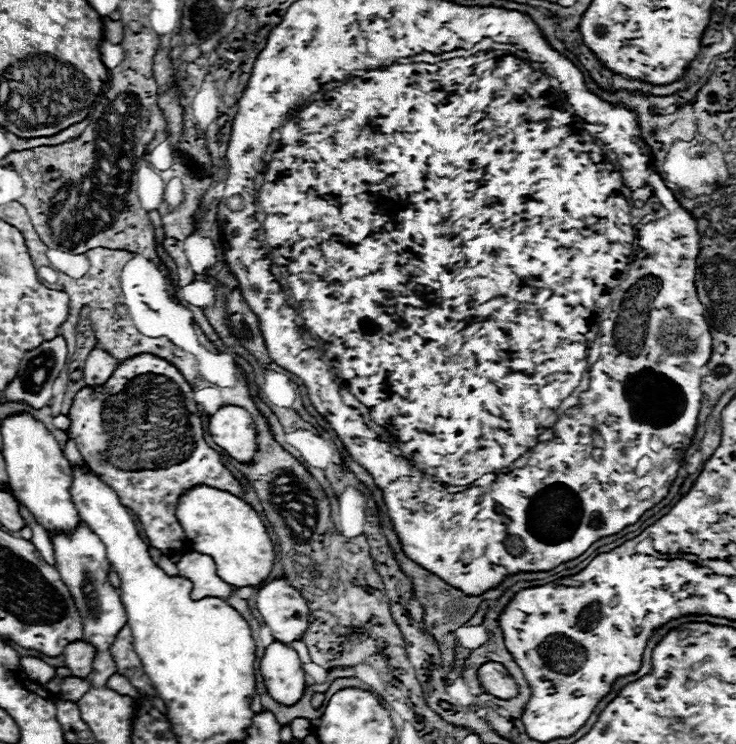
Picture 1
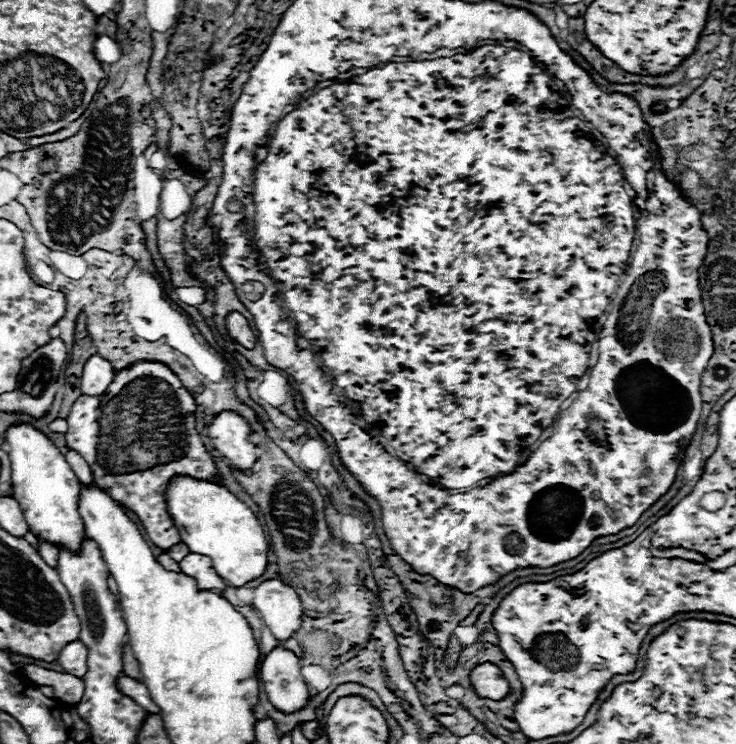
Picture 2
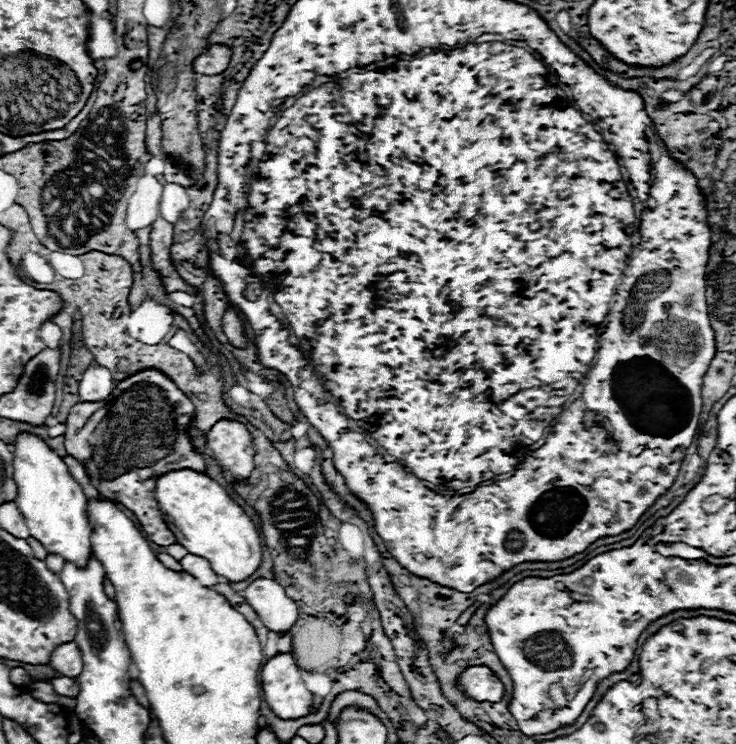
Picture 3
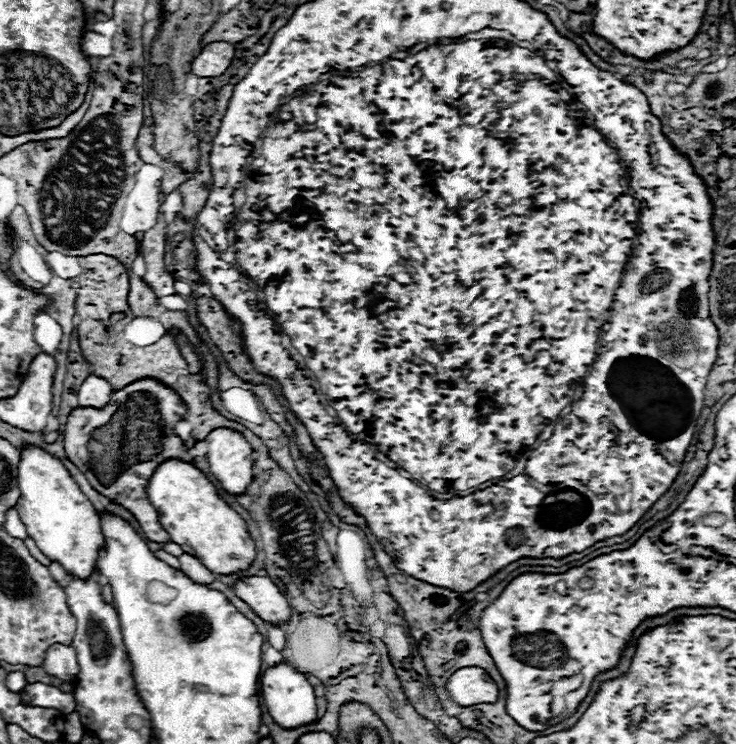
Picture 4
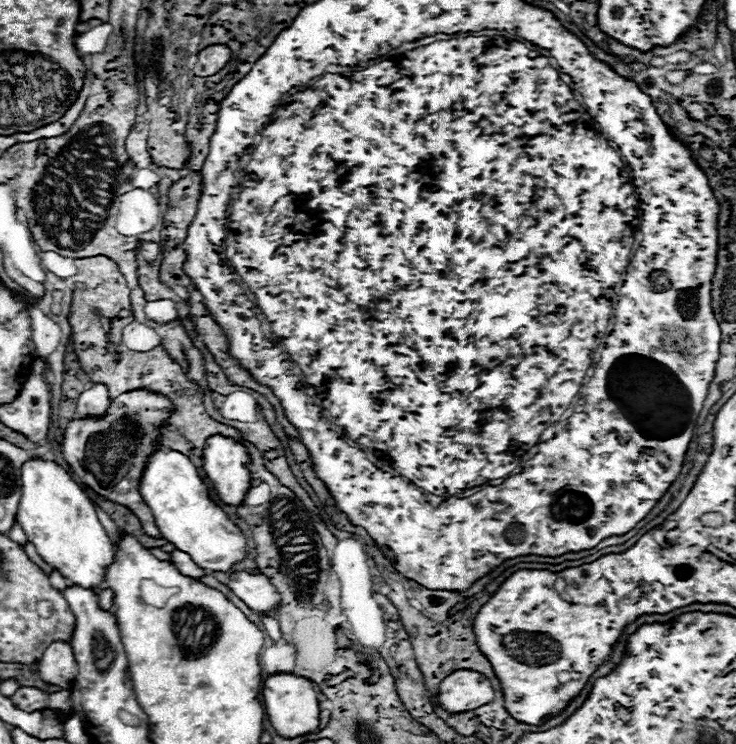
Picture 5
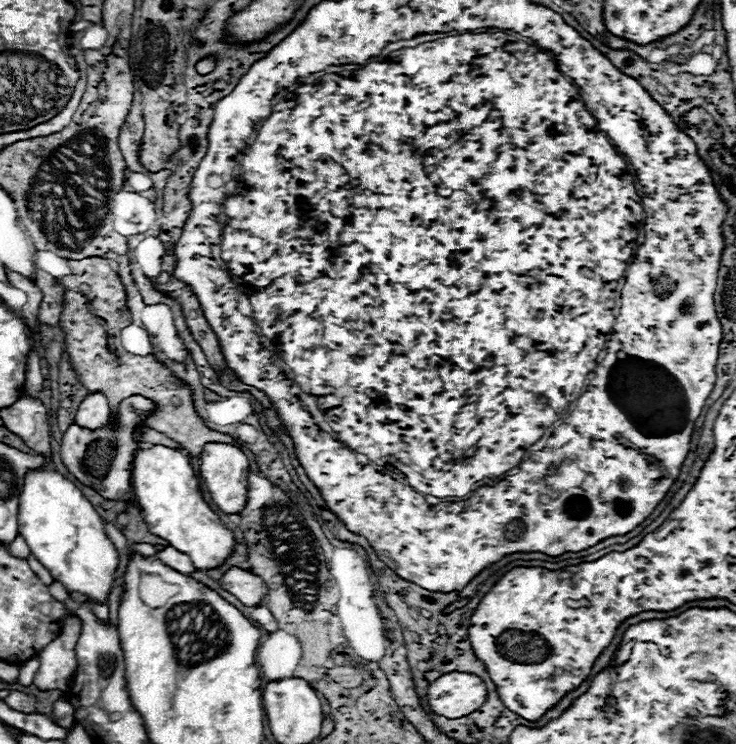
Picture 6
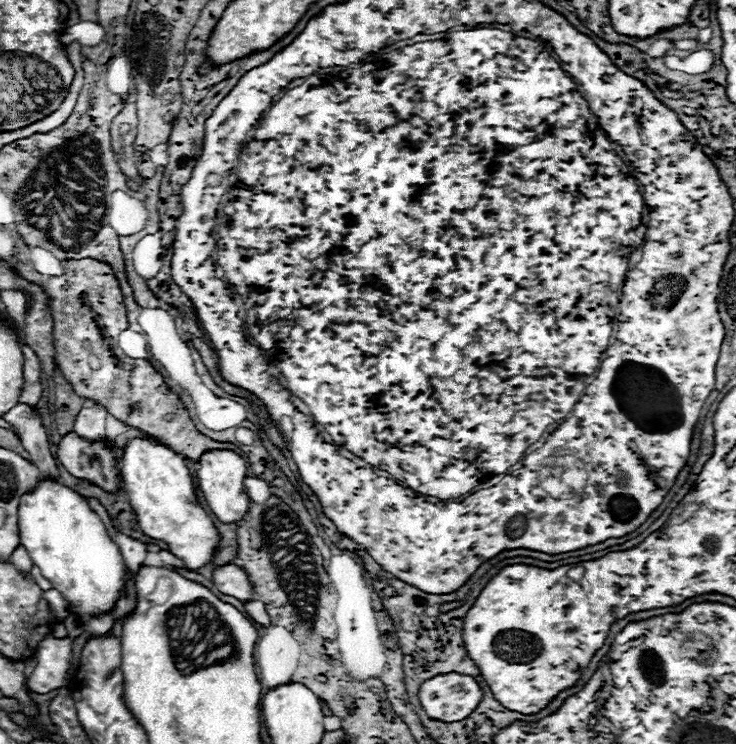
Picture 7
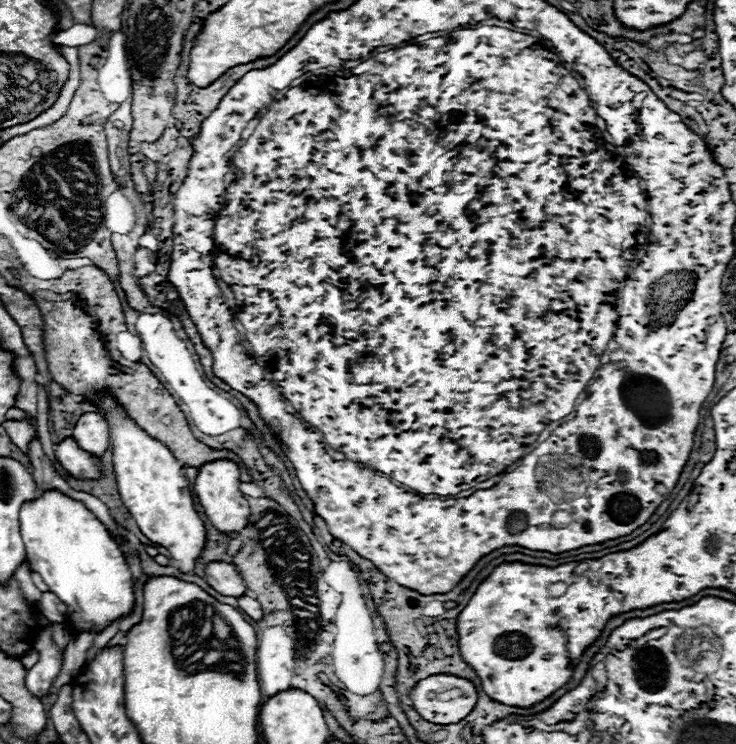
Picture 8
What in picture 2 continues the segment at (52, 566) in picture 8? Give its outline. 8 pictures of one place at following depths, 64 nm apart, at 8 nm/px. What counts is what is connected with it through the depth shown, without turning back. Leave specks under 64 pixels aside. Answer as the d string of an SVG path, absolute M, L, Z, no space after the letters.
M22 422L14 424L4 434L10 458L10 480L12 480L12 496L20 504L28 528L42 536L52 546L66 544L70 550L76 550L84 536L84 522L78 512L78 478L70 470L64 454L58 446L32 424Z

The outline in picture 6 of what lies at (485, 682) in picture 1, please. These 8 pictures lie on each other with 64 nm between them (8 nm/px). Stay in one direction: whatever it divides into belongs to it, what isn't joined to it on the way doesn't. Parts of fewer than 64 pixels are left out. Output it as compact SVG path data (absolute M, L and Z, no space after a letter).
M450 672L448 676L440 676L440 680L434 680L434 684L428 688L428 706L432 712L446 716L446 718L462 718L474 710L478 710L486 702L486 684L476 676L468 672Z

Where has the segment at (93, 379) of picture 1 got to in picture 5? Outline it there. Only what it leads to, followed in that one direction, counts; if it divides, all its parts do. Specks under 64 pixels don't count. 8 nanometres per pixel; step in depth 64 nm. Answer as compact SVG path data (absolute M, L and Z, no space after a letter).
M90 384L88 390L84 390L78 396L78 408L76 416L102 416L110 406L108 388L104 384Z

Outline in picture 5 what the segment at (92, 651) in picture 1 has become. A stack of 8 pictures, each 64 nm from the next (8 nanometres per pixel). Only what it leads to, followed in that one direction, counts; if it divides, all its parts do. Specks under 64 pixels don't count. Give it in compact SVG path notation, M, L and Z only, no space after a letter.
M70 642L50 644L44 650L42 660L38 662L38 672L44 682L58 684L60 688L68 690L72 686L72 680L78 674L78 664Z

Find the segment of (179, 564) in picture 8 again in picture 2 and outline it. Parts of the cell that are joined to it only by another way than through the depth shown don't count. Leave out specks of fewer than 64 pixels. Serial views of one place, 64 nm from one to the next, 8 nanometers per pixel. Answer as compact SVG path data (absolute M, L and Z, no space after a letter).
M178 478L168 488L168 512L188 550L210 556L214 570L230 586L244 586L266 572L268 540L262 524L256 514L224 486L206 480Z

